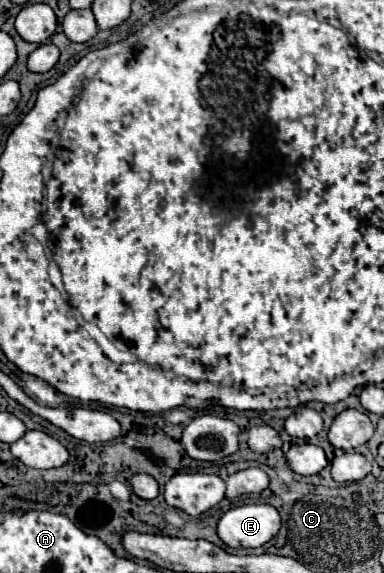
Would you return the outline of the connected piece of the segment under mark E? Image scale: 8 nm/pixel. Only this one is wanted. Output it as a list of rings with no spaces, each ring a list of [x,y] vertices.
[[[240,505],[222,515],[218,535],[228,547],[254,549],[276,537],[280,527],[280,513],[272,505]]]

